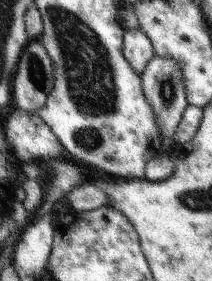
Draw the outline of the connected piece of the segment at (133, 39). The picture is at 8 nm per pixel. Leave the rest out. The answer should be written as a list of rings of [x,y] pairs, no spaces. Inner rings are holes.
[[[126,29],[123,32],[123,55],[131,62],[138,75],[143,73],[154,57],[153,44],[140,29]]]

